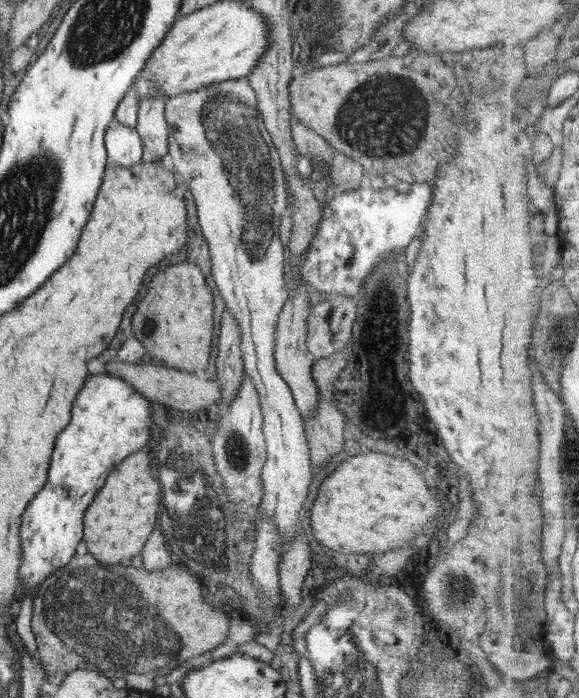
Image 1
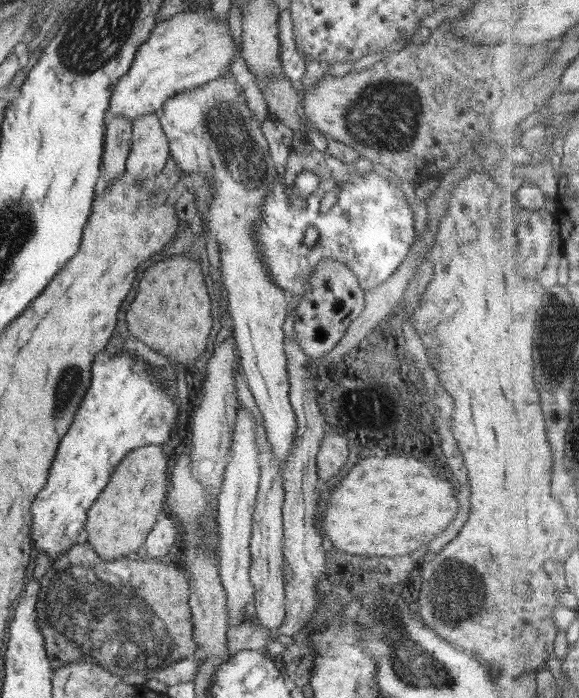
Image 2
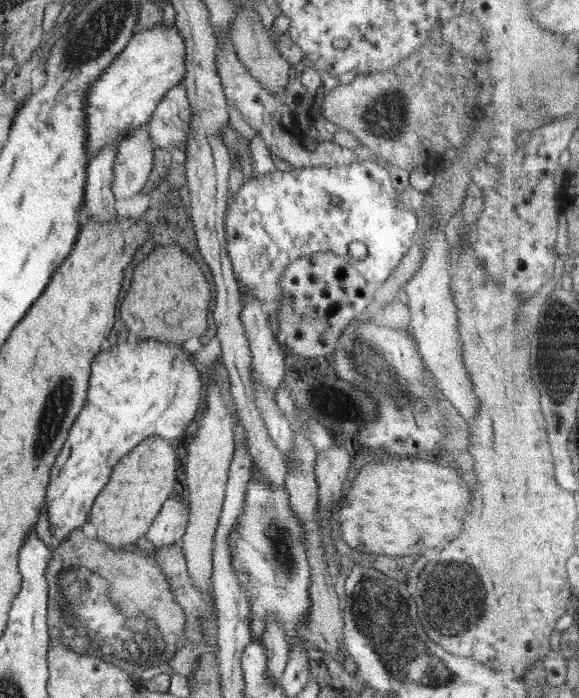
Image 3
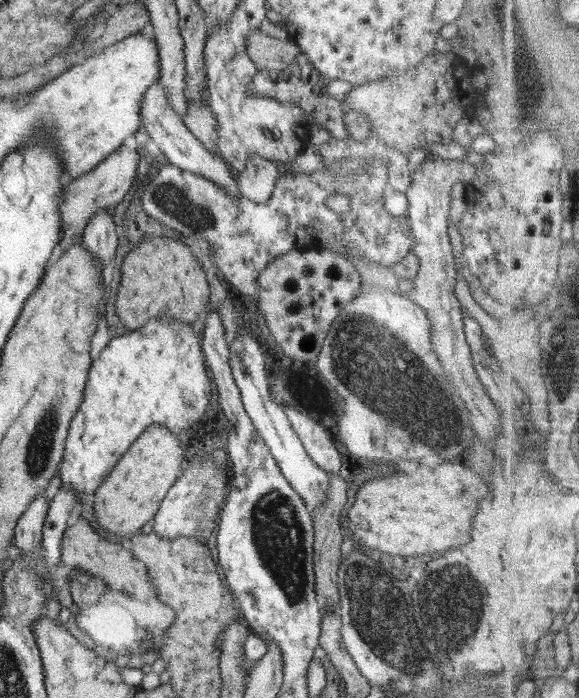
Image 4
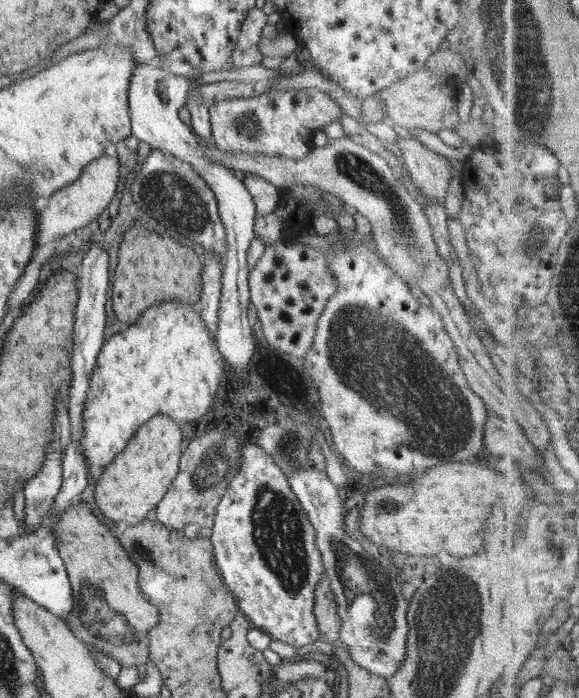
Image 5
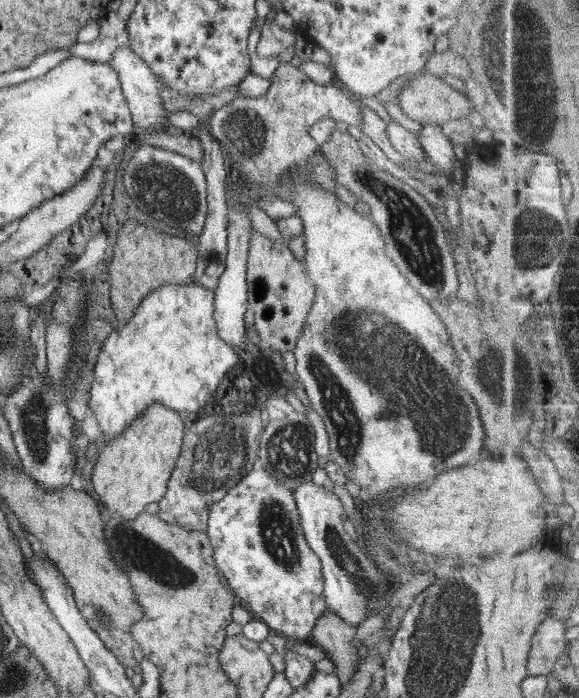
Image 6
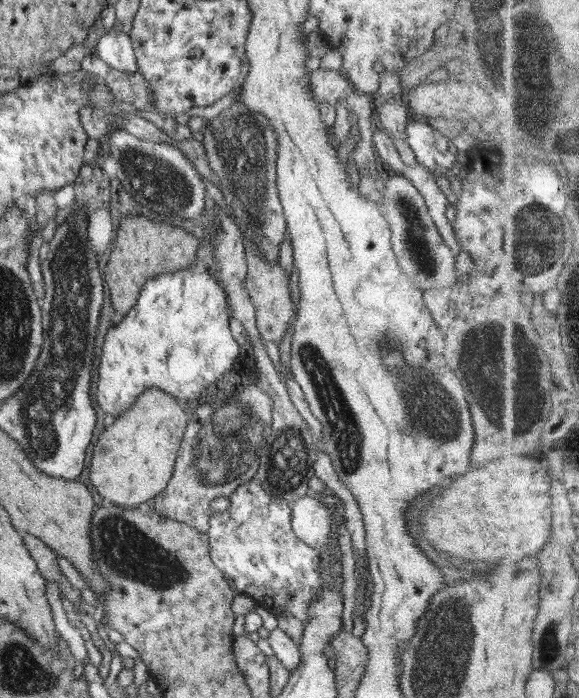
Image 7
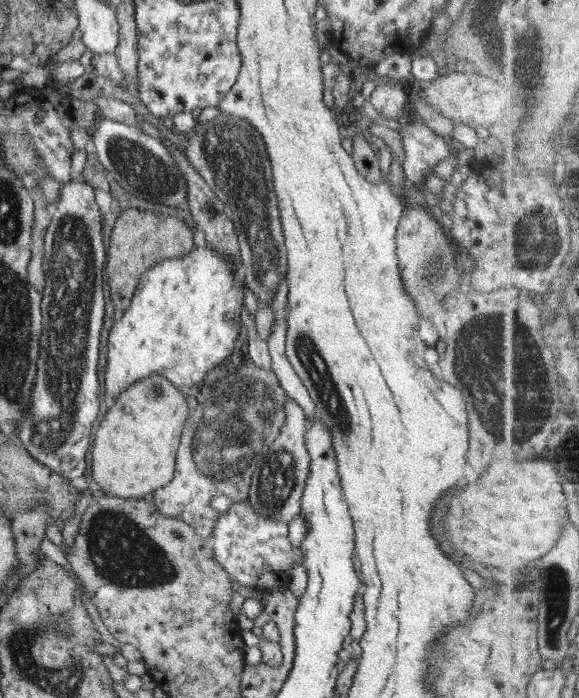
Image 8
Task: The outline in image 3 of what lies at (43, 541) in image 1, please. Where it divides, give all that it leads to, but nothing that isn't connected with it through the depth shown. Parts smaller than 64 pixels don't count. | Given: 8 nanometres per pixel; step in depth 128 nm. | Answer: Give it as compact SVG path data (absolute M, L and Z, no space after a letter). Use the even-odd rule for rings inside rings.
M150 338L134 346L127 341L110 342L102 350L102 354L95 355L91 364L86 402L70 427L67 440L50 469L50 483L46 489L43 510L48 514L55 545L69 538L76 528L86 522L92 502L106 486L116 463L122 457L150 436L160 436L163 440L176 443L176 438L182 436L182 432L199 415L203 378L197 370L198 364L192 361L192 355L180 350L181 348L182 345L166 345Z

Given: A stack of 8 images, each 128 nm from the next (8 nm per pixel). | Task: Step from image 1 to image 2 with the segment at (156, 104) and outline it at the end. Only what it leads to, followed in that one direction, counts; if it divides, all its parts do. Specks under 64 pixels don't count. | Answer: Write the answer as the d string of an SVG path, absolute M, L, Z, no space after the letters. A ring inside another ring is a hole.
M158 112L136 117L132 124L131 147L125 172L140 182L154 178L170 158L167 136Z

